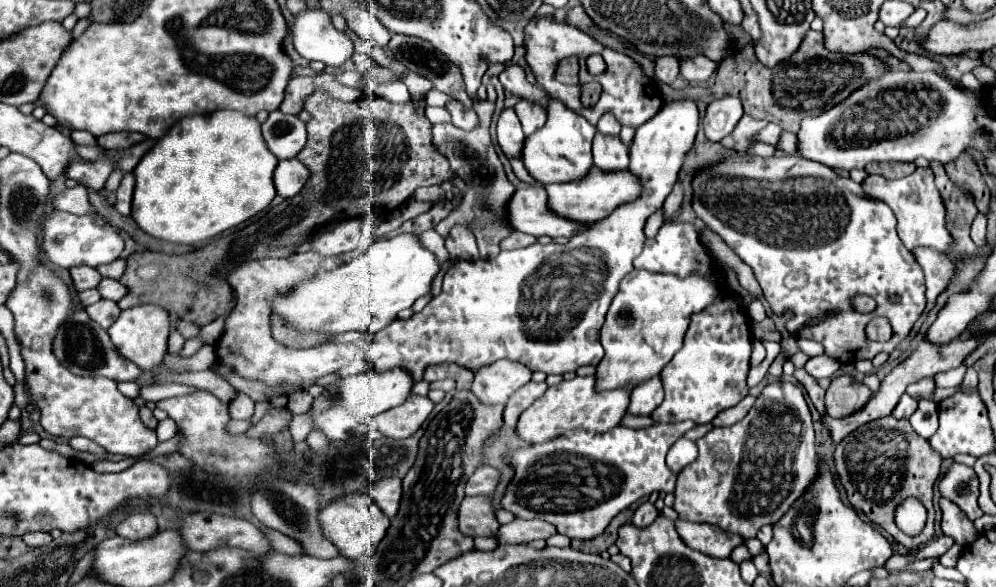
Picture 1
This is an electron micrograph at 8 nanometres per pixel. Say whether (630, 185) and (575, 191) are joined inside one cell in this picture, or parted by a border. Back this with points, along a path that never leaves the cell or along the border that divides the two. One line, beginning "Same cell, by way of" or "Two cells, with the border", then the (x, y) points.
Same cell, by way of (623, 184)

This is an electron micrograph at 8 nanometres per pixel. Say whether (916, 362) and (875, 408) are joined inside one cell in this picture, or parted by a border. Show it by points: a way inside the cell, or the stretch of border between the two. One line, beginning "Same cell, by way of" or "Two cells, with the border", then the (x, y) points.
Same cell, by way of (896, 385)

